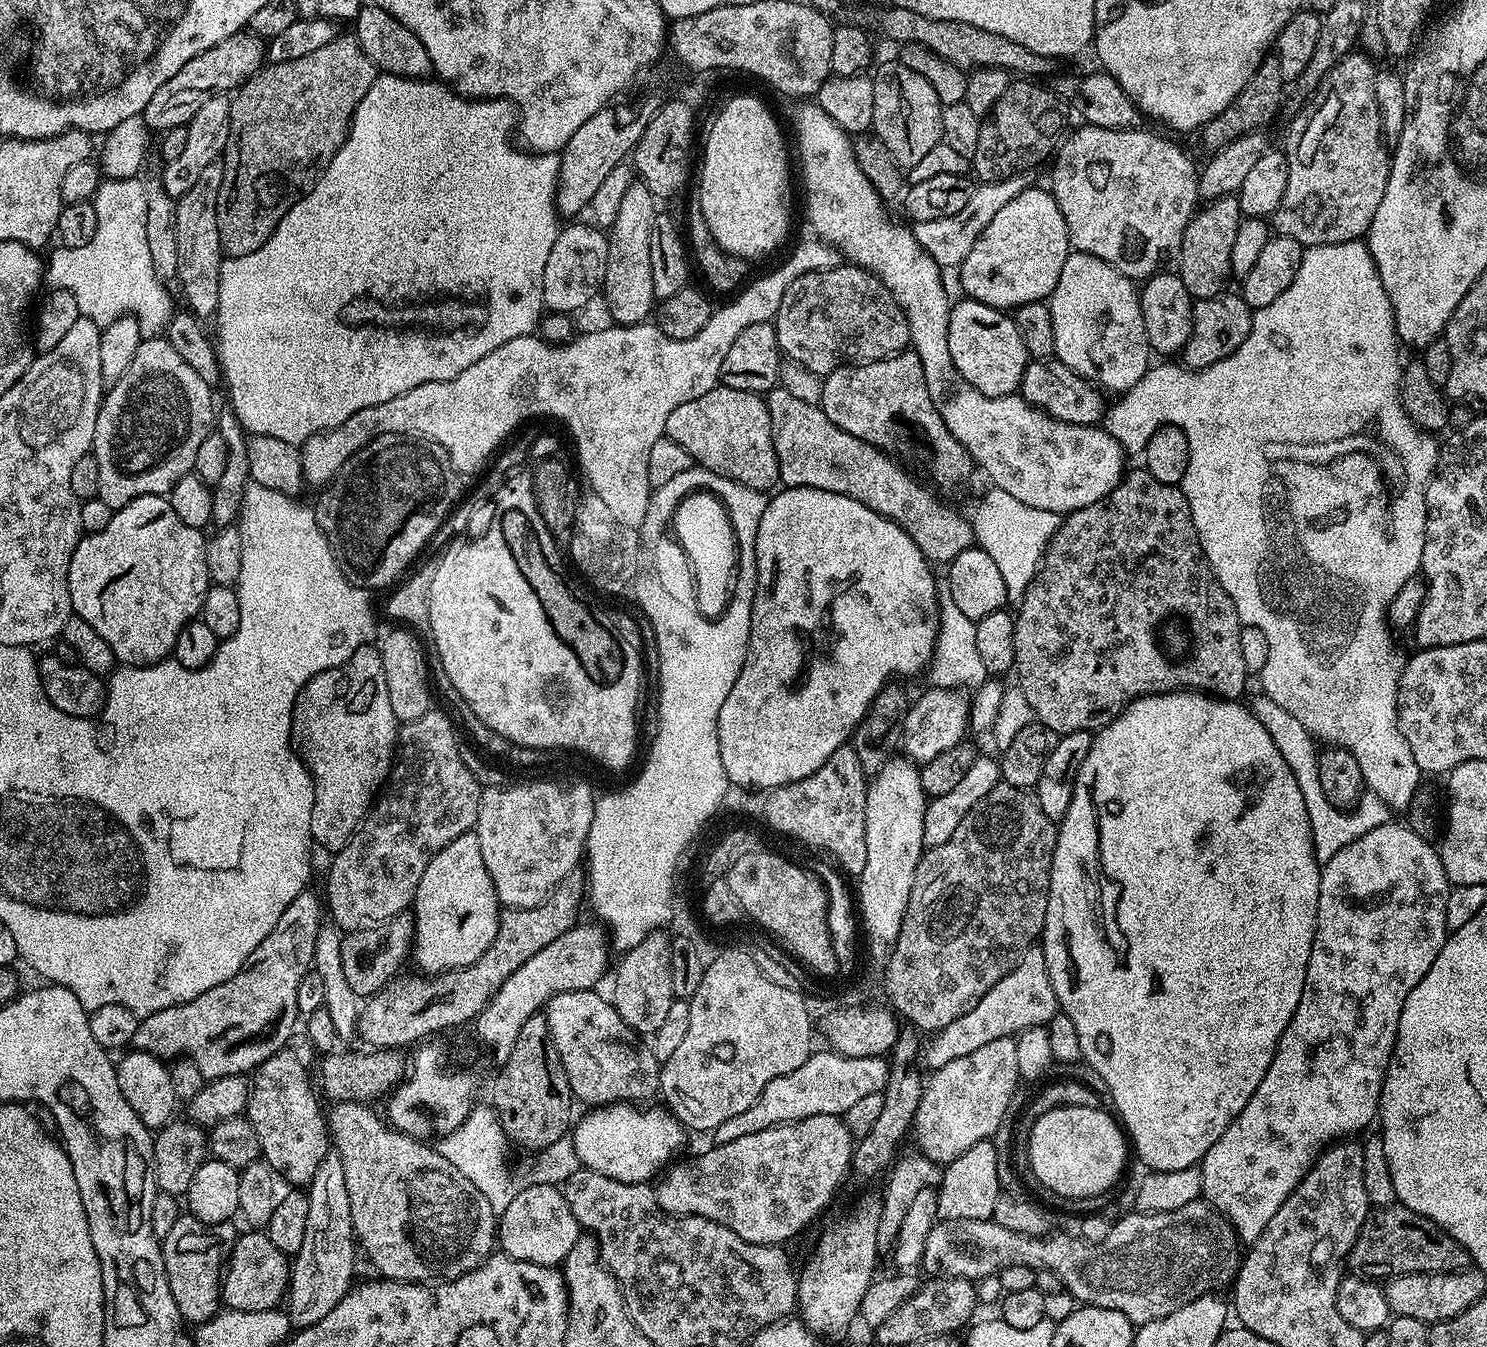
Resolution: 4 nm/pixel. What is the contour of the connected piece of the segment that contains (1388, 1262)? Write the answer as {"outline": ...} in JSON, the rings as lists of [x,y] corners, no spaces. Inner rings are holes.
{"outline":[[[1393,1206],[1377,1208],[1369,1215],[1346,1264],[1357,1276],[1384,1282],[1393,1276],[1419,1272],[1459,1272],[1469,1267],[1470,1257],[1454,1237],[1436,1227],[1434,1222],[1422,1218],[1422,1214],[1414,1214],[1414,1210],[1403,1206]]]}

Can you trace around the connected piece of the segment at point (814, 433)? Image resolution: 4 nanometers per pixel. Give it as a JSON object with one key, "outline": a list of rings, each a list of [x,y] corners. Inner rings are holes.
{"outline":[[[784,387],[773,388],[766,399],[783,487],[830,490],[870,506],[870,510],[902,526],[914,538],[918,550],[936,566],[947,566],[962,550],[973,547],[971,523],[936,500],[937,493],[927,492],[906,469],[895,464],[897,461],[889,453],[862,442],[862,438],[854,438],[854,434],[846,434],[846,430],[838,430],[819,404],[802,402]]]}

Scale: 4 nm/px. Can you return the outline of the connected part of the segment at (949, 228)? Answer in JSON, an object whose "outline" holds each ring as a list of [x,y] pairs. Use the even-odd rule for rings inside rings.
{"outline":[[[1020,173],[1006,180],[988,184],[981,183],[974,190],[974,198],[970,198],[969,204],[958,214],[954,214],[954,218],[938,218],[938,222],[916,224],[914,228],[916,240],[924,251],[930,254],[930,258],[934,258],[934,262],[939,264],[941,269],[959,269],[966,254],[970,254],[970,246],[974,246],[974,242],[978,242],[982,230],[986,230],[986,226],[990,226],[990,218],[994,218],[994,214],[998,214],[998,210],[1002,210],[1002,206],[1006,206],[1007,202],[1016,198],[1031,185],[1032,180],[1029,178],[1027,173]]]}

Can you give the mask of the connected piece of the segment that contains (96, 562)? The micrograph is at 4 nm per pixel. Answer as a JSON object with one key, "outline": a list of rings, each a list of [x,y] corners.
{"outline":[[[139,496],[134,498],[130,502],[126,502],[126,506],[113,511],[110,523],[103,530],[81,535],[80,541],[76,544],[76,549],[72,551],[70,570],[68,571],[68,589],[70,590],[72,611],[86,622],[90,622],[90,626],[94,626],[94,630],[98,630],[98,634],[102,634],[102,638],[106,638],[106,642],[110,642],[110,650],[114,650],[117,661],[121,665],[139,666],[142,664],[157,664],[160,660],[167,660],[172,656],[172,647],[178,642],[178,634],[187,624],[192,623],[199,617],[200,607],[206,598],[206,590],[210,586],[208,571],[206,570],[207,549],[205,533],[201,529],[186,526],[186,522],[182,522],[182,518],[178,518],[178,514],[174,514],[174,506],[170,506],[167,498],[164,496]]]}

